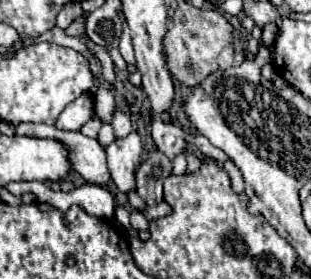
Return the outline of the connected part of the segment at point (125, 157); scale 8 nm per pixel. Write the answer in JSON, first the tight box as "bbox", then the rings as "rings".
{"bbox":[106,131,142,193],"rings":[[[136,131],[128,137],[118,137],[106,147],[108,169],[116,187],[124,193],[134,189],[134,173],[142,161],[142,141]]]}

